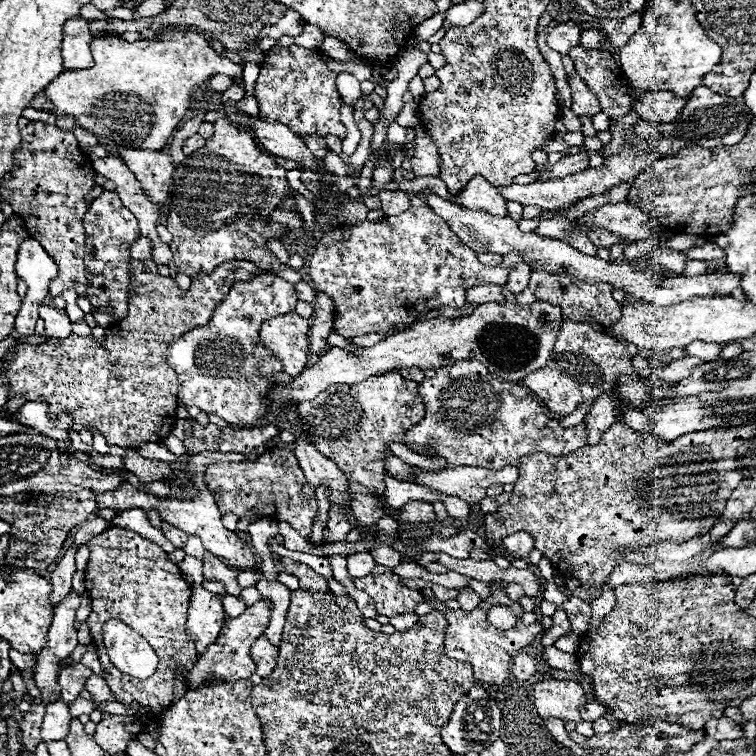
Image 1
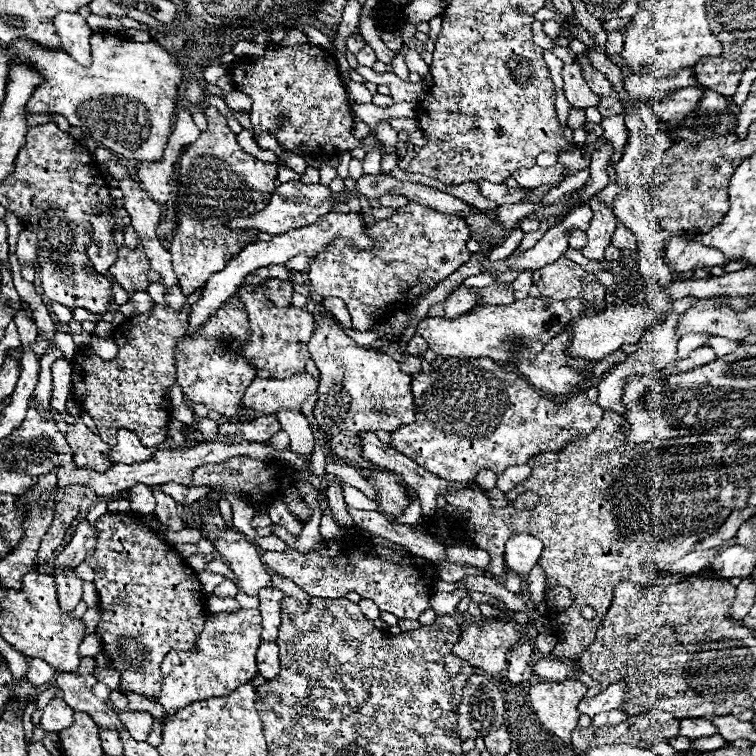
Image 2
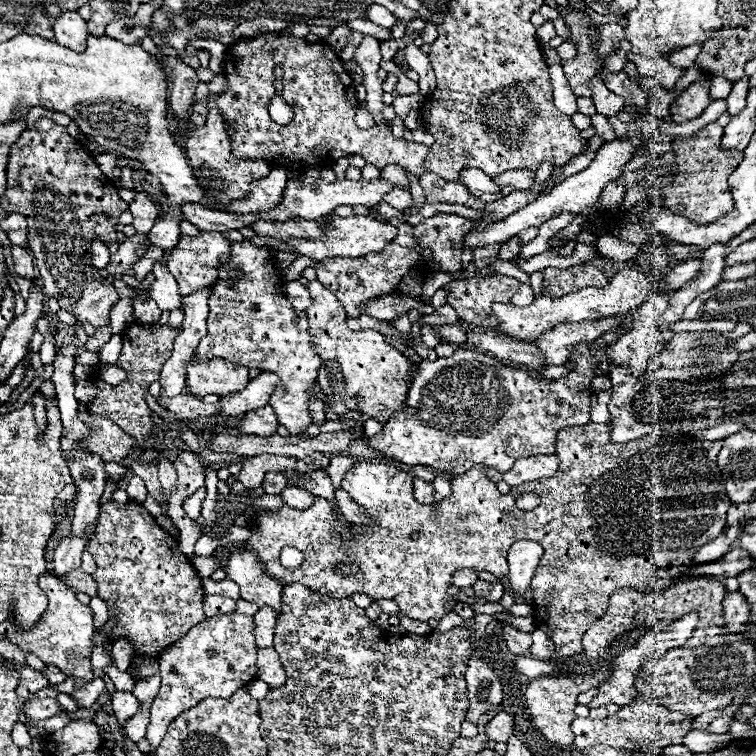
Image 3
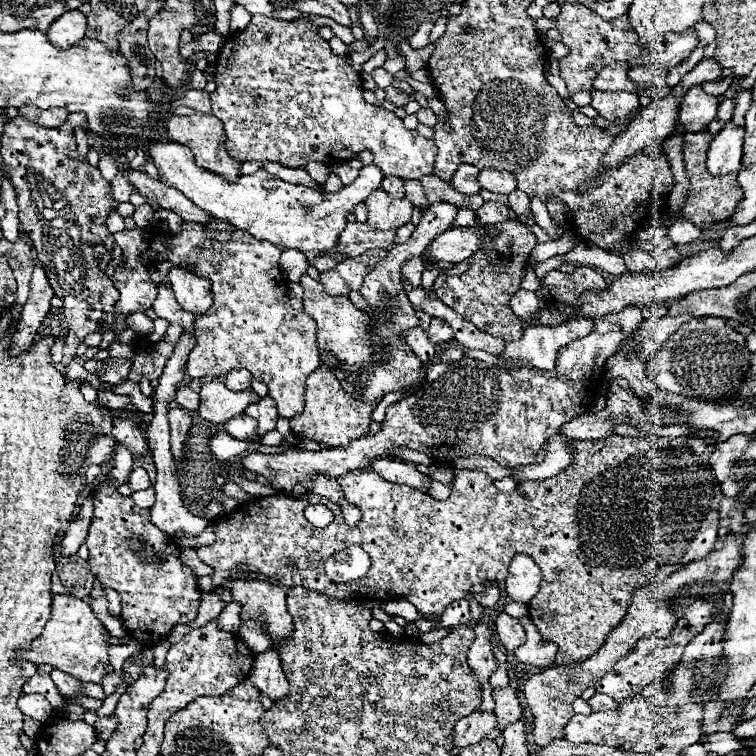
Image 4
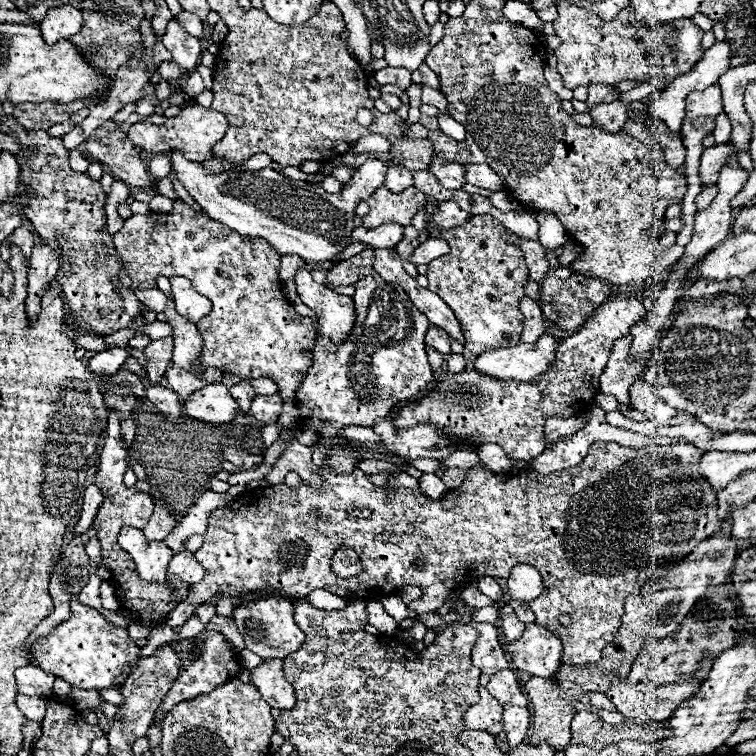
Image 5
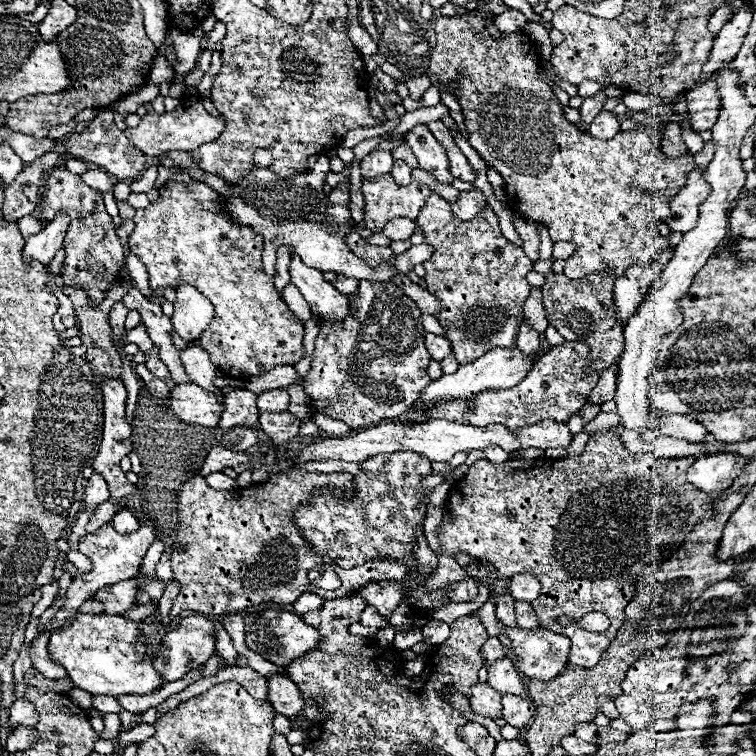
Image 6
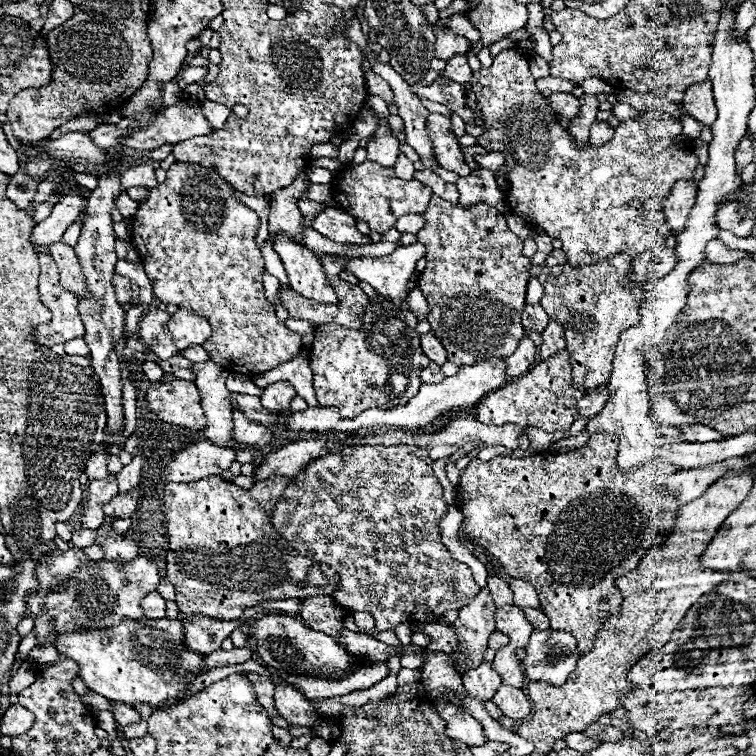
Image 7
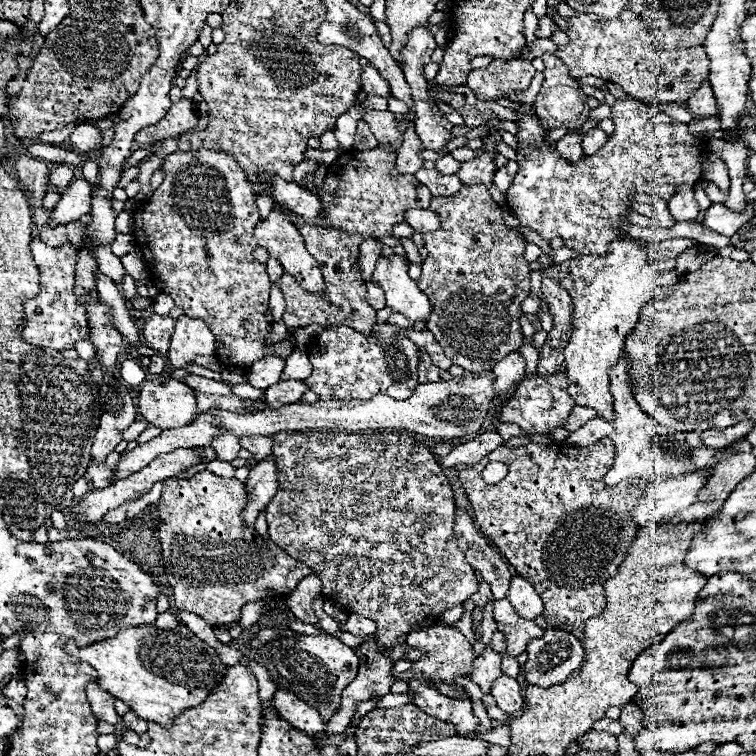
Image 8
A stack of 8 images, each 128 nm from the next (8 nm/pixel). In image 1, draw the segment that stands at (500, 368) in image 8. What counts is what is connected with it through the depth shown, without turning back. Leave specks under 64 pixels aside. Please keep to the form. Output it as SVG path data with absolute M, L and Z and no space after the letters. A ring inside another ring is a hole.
M524 262L516 264L514 268L510 268L508 282L506 282L508 290L510 290L512 294L520 294L522 290L526 290L526 288L528 288L528 280L530 280L530 272L532 272L530 266L524 264Z

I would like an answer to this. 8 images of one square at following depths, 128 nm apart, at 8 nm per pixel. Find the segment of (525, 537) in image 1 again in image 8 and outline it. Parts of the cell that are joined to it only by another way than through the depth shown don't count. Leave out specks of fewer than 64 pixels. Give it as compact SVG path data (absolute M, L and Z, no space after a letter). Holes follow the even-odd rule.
M512 576L510 590L508 590L506 598L512 602L516 612L526 620L534 620L544 610L544 604L542 604L540 596L536 594L536 590L532 588L532 584L520 576Z

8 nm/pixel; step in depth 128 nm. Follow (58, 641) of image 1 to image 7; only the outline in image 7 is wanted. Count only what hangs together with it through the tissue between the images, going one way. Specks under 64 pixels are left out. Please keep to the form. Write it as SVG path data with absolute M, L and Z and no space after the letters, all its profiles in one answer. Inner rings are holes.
M102 448L94 456L90 456L90 460L86 464L86 476L88 476L88 480L102 480L102 478L106 478L106 474L110 474L106 470L106 460L108 460L106 448Z

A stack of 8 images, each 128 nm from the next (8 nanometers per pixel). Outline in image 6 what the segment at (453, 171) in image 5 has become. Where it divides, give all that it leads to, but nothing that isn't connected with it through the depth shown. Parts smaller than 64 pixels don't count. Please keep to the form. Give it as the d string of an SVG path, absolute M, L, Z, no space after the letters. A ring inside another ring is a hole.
M426 124L414 126L414 130L410 130L410 134L406 136L406 144L416 154L422 170L428 170L442 184L450 184L454 180L454 176L450 174L446 148L440 146L440 142L430 134Z

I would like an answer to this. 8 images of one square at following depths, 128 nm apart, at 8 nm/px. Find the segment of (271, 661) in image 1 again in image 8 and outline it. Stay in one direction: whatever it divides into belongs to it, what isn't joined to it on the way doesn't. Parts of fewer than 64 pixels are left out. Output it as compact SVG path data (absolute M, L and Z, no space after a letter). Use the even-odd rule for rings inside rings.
M278 690L274 694L274 708L286 722L290 722L298 730L306 730L306 734L310 736L324 732L324 722L318 710L306 706L306 702L302 702L288 690Z

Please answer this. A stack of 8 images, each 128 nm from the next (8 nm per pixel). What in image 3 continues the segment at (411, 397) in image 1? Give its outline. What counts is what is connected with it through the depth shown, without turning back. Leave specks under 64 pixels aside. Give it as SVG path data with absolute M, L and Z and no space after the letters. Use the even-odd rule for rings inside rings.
M318 280L310 282L308 290L312 296L312 306L306 310L310 320L308 332L312 338L312 348L322 360L318 368L318 386L326 394L328 408L334 410L336 416L358 410L360 414L386 424L388 418L400 412L406 404L410 362L402 356L402 352L386 344L378 330L352 332L346 326L344 308Z

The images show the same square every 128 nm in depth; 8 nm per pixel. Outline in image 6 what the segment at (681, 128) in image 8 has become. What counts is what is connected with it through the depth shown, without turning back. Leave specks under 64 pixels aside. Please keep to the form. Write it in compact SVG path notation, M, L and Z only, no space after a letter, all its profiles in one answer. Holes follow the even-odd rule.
M480 4L476 10L462 16L438 18L434 26L436 48L428 68L448 88L454 82L460 86L450 92L462 108L462 116L470 132L468 142L482 156L482 160L496 168L496 172L504 178L508 190L506 198L512 210L544 224L552 240L568 240L576 244L576 252L566 260L564 268L564 276L568 278L582 278L604 270L612 270L618 278L634 264L656 262L660 254L672 252L674 246L652 223L671 216L670 200L686 186L688 174L696 168L694 158L668 158L658 148L662 136L660 124L654 124L652 128L640 124L636 130L620 132L610 140L598 140L578 130L564 118L564 108L554 96L550 84L538 78L540 58L532 47L532 40L522 36L488 38L490 34L484 24L488 18L494 20L496 14L482 12Z

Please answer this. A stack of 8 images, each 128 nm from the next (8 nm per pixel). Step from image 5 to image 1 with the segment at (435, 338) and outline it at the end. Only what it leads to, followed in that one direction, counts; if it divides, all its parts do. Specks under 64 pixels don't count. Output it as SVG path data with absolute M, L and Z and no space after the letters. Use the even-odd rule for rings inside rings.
M488 284L484 286L476 286L472 288L468 294L466 294L466 306L470 304L484 304L488 302L496 302L496 304L504 304L504 296L502 294L502 288L494 284Z

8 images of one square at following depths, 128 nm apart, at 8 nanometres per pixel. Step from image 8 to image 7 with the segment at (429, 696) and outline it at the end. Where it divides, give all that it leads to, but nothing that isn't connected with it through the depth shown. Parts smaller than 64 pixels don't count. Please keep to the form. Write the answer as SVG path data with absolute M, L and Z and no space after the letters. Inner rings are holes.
M432 702L438 714L448 722L448 736L454 740L462 740L468 746L484 746L488 738L484 736L484 728L478 720L474 720L468 712L454 704L446 702Z

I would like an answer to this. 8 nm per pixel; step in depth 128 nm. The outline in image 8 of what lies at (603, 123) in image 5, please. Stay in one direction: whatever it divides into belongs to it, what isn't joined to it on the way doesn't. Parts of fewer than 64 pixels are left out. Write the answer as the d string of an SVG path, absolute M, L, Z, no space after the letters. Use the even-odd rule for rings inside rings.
M600 128L588 130L588 132L584 134L584 140L582 140L582 150L584 150L584 154L586 154L586 156L592 156L594 152L598 152L598 150L604 146L606 140L608 140L608 134L602 132Z

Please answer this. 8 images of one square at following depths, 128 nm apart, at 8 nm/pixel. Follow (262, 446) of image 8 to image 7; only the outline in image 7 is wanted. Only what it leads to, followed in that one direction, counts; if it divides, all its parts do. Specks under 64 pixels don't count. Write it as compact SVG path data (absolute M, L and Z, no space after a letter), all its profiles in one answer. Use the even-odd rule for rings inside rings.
M232 410L232 418L234 418L232 434L236 442L252 444L252 446L266 446L272 440L272 432L266 426L244 418L240 410Z

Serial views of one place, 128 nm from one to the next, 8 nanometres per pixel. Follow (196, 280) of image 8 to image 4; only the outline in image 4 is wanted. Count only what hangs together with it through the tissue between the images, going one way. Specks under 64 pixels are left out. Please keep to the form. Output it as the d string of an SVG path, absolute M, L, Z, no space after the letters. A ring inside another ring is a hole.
M186 222L180 232L170 232L170 234L160 234L154 230L140 230L140 228L122 230L122 232L114 234L114 240L122 248L124 256L126 256L124 264L128 266L128 270L112 276L112 282L120 292L120 298L114 304L114 328L112 328L114 334L122 334L128 328L124 322L126 316L130 316L138 310L142 312L142 310L152 308L154 282L148 276L150 260L156 260L156 262L170 260L176 266L194 266L198 276L206 276L212 282L214 302L212 302L212 310L198 316L194 322L198 344L190 352L190 358L188 358L188 376L190 378L224 376L228 370L246 368L252 372L252 376L256 376L268 384L270 398L274 398L280 418L290 420L304 412L306 378L312 372L316 372L320 366L318 346L316 346L316 322L308 314L298 312L290 306L288 292L286 292L286 278L278 266L278 260L280 260L278 246L274 246L270 242L256 240L254 236L250 236L242 230L232 232L230 242L216 242L204 234L202 224L194 224L194 222Z

